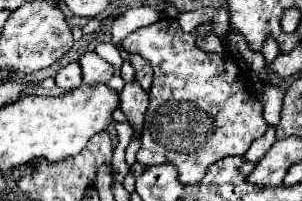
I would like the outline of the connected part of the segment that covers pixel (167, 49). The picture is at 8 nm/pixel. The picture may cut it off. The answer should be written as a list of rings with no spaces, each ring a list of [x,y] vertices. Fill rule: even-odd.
[[[161,18],[151,26],[143,26],[131,32],[123,40],[123,48],[129,54],[143,56],[153,68],[153,86],[149,90],[149,112],[145,114],[145,132],[141,136],[141,148],[137,152],[137,162],[149,164],[175,164],[179,170],[181,184],[197,184],[205,170],[225,158],[225,156],[243,156],[253,140],[261,138],[267,132],[263,120],[263,104],[253,100],[245,76],[239,66],[221,54],[209,54],[195,46],[195,38],[203,32],[209,32],[211,24],[199,26],[195,32],[185,34],[175,18]]]

